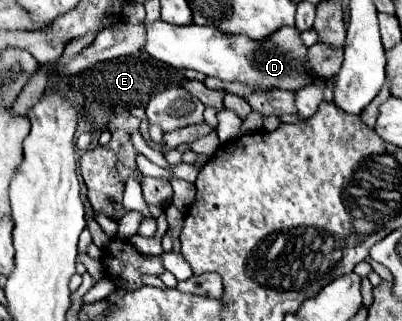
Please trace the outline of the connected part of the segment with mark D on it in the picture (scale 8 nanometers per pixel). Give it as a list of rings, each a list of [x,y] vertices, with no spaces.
[[[157,20],[155,24],[149,24],[147,26],[147,54],[165,62],[165,64],[171,64],[175,68],[191,68],[191,70],[197,70],[205,76],[215,76],[219,80],[227,80],[227,82],[241,82],[241,84],[247,84],[251,88],[285,88],[285,90],[299,90],[303,86],[309,86],[309,84],[317,84],[323,88],[323,100],[331,100],[333,92],[329,92],[329,86],[327,86],[327,80],[321,80],[321,78],[313,78],[309,72],[307,72],[307,66],[305,66],[305,56],[307,56],[307,46],[303,44],[301,40],[301,34],[295,26],[283,26],[279,28],[271,38],[265,38],[261,40],[261,44],[257,40],[251,40],[247,36],[235,36],[235,34],[223,34],[219,28],[213,28],[213,26],[197,26],[197,24],[189,24],[189,26],[173,26],[173,24],[167,24],[163,20]]]

